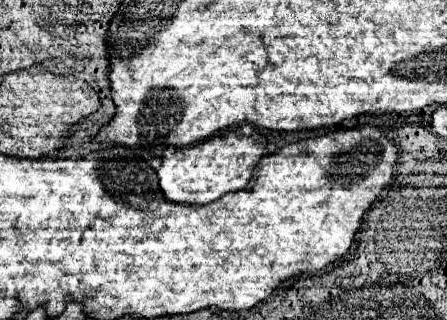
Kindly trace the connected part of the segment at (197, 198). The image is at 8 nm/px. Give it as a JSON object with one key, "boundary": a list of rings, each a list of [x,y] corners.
{"boundary":[[[240,125],[184,149],[166,149],[162,165],[156,171],[164,199],[182,205],[206,205],[230,191],[242,191],[264,155],[266,143],[262,141],[262,135],[254,127]]]}

